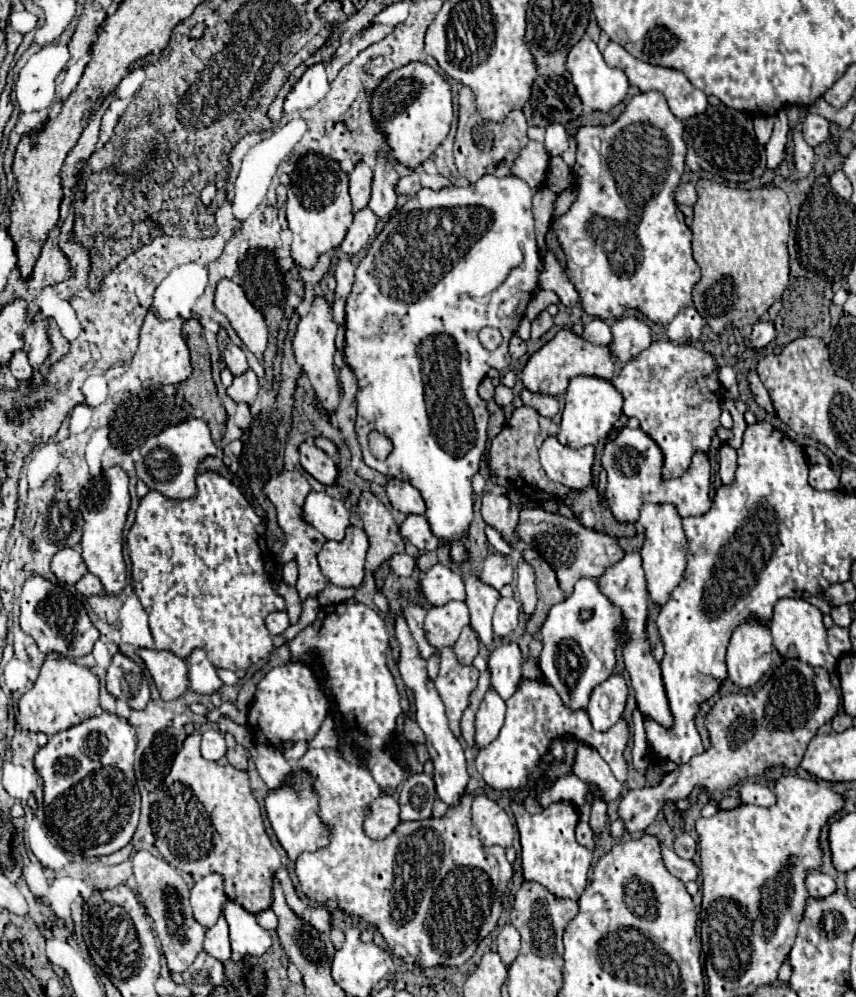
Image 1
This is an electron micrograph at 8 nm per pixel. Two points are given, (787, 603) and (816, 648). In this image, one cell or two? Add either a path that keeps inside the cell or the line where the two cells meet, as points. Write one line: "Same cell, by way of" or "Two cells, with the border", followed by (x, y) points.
Same cell, by way of (813, 636)

